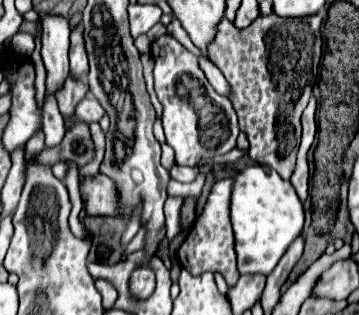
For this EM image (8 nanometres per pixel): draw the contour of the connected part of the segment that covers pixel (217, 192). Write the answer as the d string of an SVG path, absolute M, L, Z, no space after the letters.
M224 178L224 180L218 180L212 190L210 190L210 196L204 204L204 210L198 214L190 234L186 236L186 240L182 242L176 258L180 262L180 266L198 276L206 270L210 272L220 272L226 280L226 284L232 288L238 278L240 278L240 272L237 268L237 257L234 252L234 234L232 234L232 228L230 228L230 178Z

